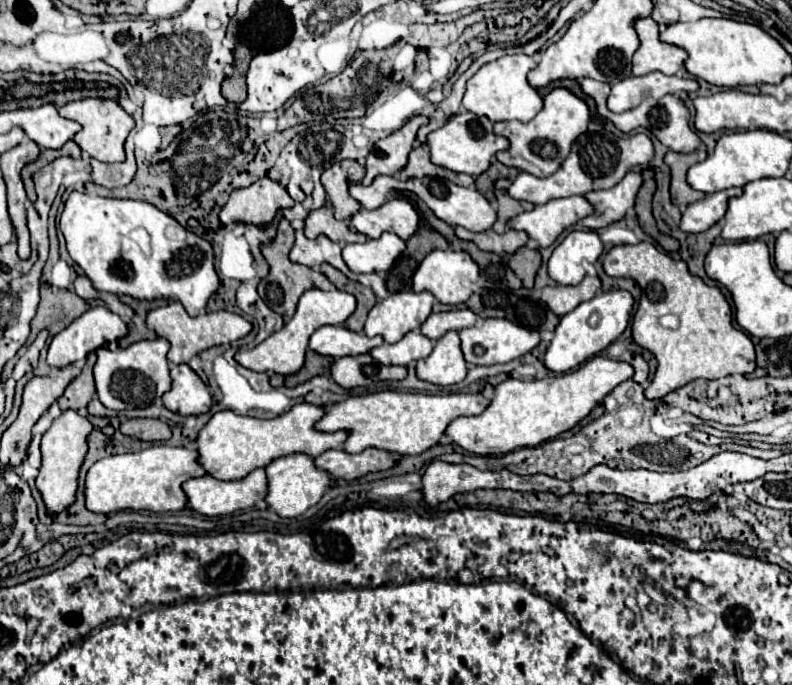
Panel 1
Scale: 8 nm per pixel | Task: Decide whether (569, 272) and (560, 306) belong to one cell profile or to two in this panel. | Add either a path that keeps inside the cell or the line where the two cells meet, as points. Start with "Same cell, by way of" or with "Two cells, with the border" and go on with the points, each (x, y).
Two cells, with the border (552, 283), (574, 286), (578, 285), (578, 283), (581, 283), (584, 280), (584, 277), (586, 277), (587, 275)

